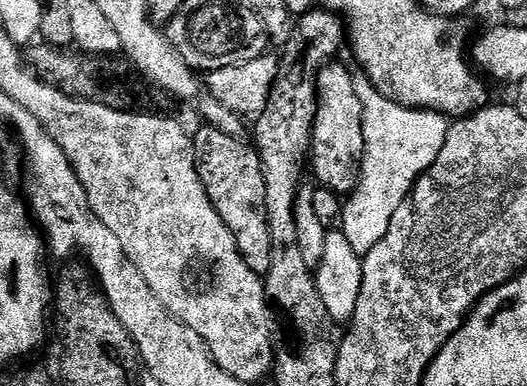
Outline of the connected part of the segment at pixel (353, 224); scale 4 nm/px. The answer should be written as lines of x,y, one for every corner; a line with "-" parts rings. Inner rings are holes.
365,77
356,78
355,88
357,97
363,102
363,174
359,176
358,187
343,204
341,230
353,245
354,252
365,256
385,233
389,233
393,213
397,213
409,198
419,176
437,161
437,153
441,153
441,145
445,145
449,119
435,111
403,107
385,98

